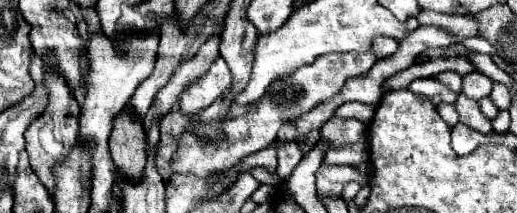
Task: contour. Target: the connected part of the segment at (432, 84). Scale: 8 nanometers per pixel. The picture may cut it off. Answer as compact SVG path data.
M415 79L409 89L415 93L415 95L425 95L425 97L433 97L439 95L443 99L443 103L455 103L457 95L453 91L449 91L445 85L441 85L439 81L435 79Z

